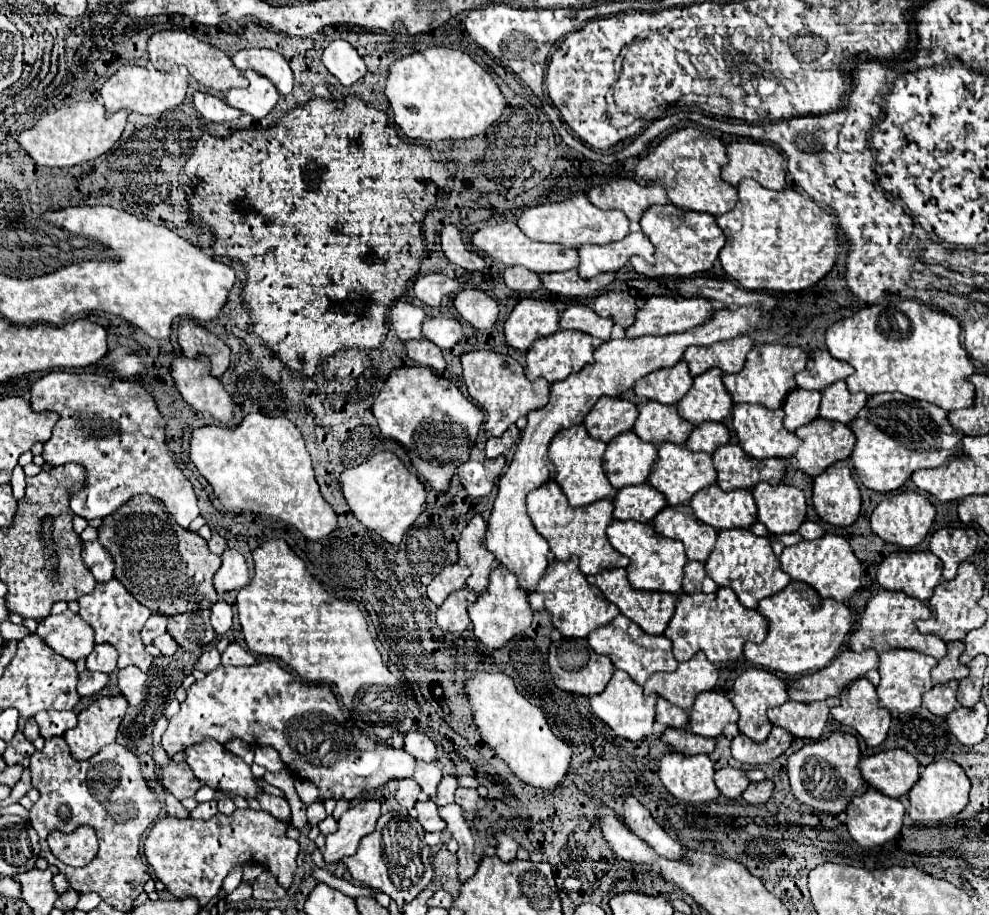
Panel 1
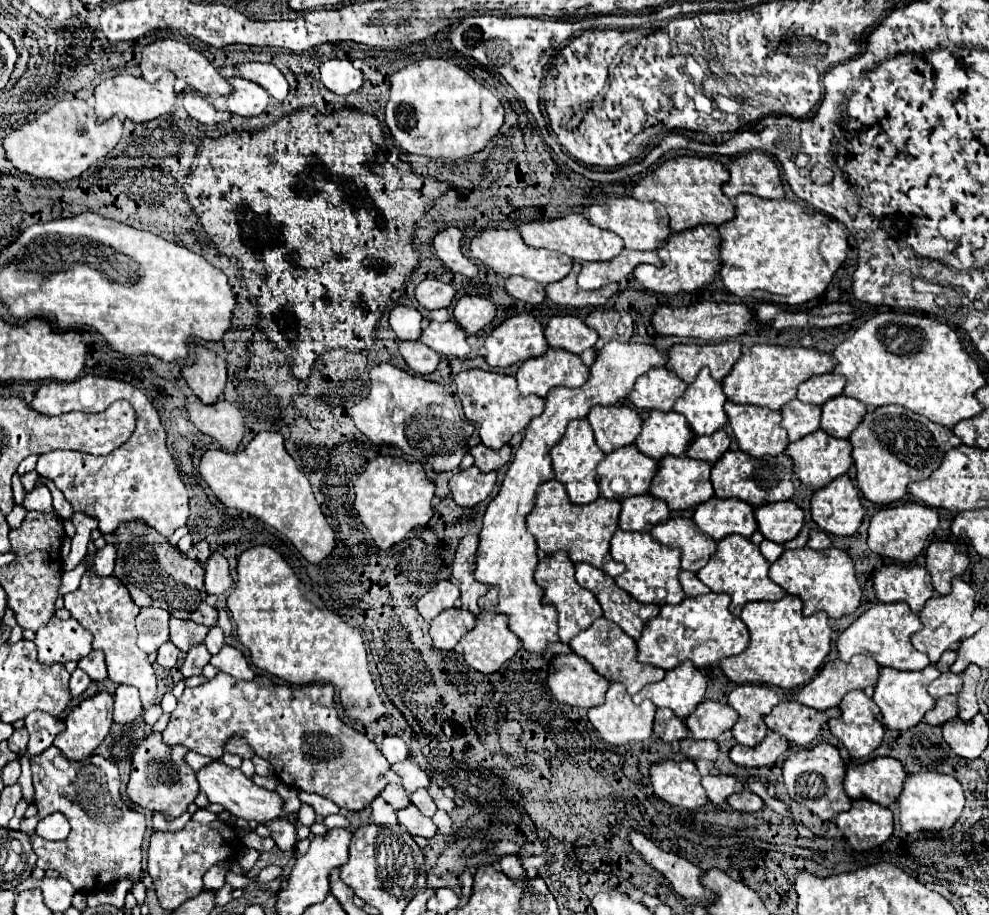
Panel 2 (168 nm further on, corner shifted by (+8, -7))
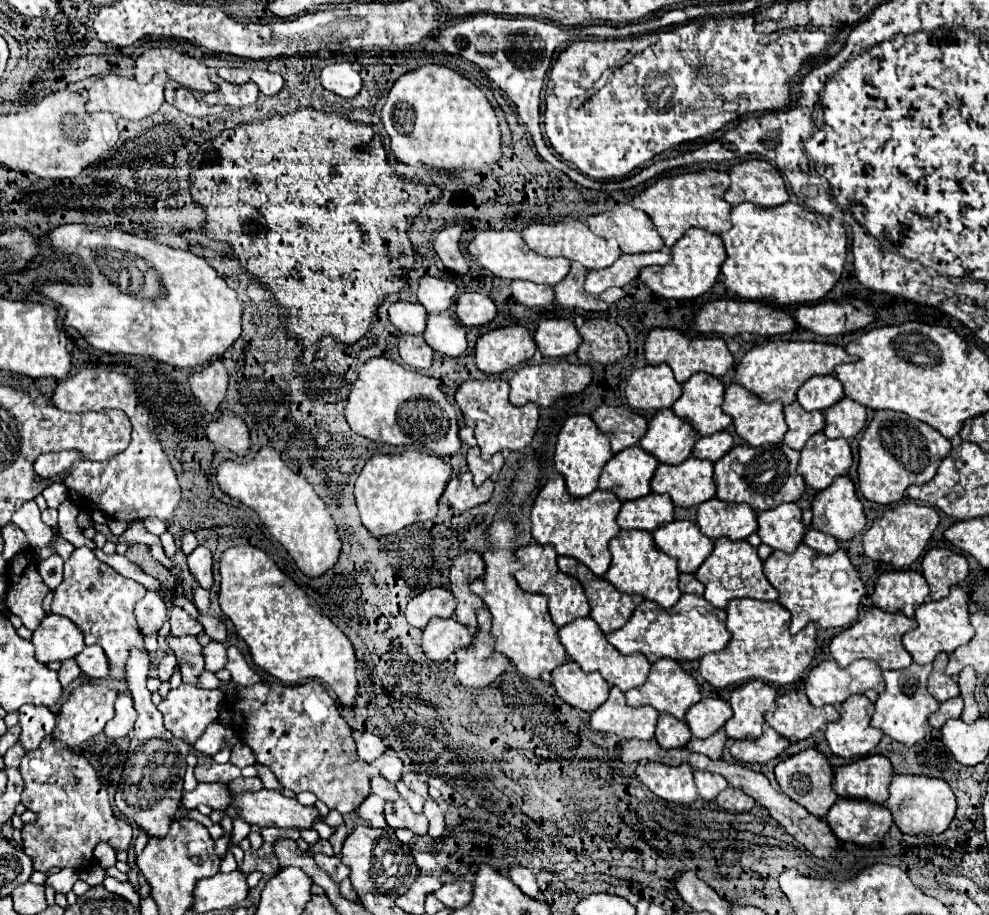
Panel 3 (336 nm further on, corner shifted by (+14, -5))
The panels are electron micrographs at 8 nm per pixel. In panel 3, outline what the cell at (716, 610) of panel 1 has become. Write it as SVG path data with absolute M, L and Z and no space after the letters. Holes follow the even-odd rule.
M682 594L676 606L664 610L652 600L644 600L636 606L632 618L626 622L624 628L606 632L606 640L620 652L620 654L634 654L642 652L650 664L660 658L672 660L700 660L710 652L720 652L730 642L730 632L726 630L726 612L714 608L702 596L696 594Z

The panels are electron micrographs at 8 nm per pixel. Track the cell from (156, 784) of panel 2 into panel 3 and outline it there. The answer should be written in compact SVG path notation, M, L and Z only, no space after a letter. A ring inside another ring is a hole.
M132 648L130 658L126 662L128 670L128 688L134 698L134 708L138 712L138 720L134 724L134 732L130 738L128 762L122 770L122 778L116 790L116 808L120 814L138 824L146 836L164 838L172 820L176 818L178 804L182 798L182 782L186 772L186 756L192 754L192 746L184 740L174 738L162 724L162 714L150 700L150 690L146 688L150 658L146 648Z

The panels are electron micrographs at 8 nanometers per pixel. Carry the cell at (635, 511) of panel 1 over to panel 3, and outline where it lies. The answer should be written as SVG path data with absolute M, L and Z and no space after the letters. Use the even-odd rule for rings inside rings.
M650 492L640 500L622 502L618 512L618 526L620 528L636 528L654 532L660 526L666 526L674 520L674 504L668 496L660 496Z

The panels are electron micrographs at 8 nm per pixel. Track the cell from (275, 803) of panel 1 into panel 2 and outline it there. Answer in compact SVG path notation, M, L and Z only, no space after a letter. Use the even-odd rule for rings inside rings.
M272 820L266 824L272 832L272 840L280 850L292 850L296 846L296 828L290 820Z

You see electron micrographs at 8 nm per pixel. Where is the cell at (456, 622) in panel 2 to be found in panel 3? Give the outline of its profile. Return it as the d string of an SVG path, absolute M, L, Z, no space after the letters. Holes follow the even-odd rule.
M434 618L426 628L422 636L422 650L424 654L434 662L448 660L458 648L470 646L472 634L466 626L456 622L454 618L442 620Z

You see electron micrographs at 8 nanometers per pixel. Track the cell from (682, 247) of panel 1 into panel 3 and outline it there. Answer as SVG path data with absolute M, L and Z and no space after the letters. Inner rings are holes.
M700 228L686 230L686 234L672 246L672 260L662 268L644 268L640 280L658 296L674 300L692 300L708 292L720 274L720 266L726 260L726 250L720 236L704 232Z

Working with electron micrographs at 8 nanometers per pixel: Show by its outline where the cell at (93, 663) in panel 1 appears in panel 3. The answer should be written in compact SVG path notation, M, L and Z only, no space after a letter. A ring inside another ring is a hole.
M86 646L78 656L76 662L80 670L92 678L106 678L108 676L108 660L100 646Z

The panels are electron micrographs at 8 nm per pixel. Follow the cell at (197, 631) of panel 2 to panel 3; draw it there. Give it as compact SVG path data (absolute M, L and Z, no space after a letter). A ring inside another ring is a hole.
M174 606L170 610L170 624L172 624L172 634L174 636L184 636L184 634L198 636L198 634L204 632L202 624L190 612L186 612L180 606Z

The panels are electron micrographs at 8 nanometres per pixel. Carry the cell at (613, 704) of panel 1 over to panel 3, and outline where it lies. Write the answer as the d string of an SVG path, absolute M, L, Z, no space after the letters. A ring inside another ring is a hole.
M618 688L610 690L608 700L590 716L590 724L596 732L616 734L620 738L652 740L658 712L652 706L632 708L626 704L624 694Z

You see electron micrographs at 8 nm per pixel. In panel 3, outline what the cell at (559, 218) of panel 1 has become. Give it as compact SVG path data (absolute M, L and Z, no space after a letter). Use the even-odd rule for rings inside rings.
M564 220L564 222L554 222L554 224L530 224L528 228L522 230L522 238L528 244L530 250L534 250L540 256L546 258L568 258L580 262L588 270L600 270L612 266L620 258L620 246L616 240L604 240L596 234L590 232L590 228L580 222L580 220Z

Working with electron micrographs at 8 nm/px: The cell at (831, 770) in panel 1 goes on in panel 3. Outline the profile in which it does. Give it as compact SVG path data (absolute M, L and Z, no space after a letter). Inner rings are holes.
M814 748L810 750L804 750L800 754L794 754L786 760L782 760L778 766L776 766L776 780L782 788L782 792L794 800L796 804L804 806L810 814L818 816L818 818L824 818L828 814L828 810L832 808L832 804L838 800L836 792L832 790L832 780L834 780L834 770L832 766L828 764L826 756Z

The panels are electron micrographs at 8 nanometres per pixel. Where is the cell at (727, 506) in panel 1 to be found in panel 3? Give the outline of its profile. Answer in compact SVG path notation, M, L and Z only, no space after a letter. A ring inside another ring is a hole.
M712 498L698 506L696 514L702 534L708 538L744 540L758 530L756 512L748 504L732 504Z

